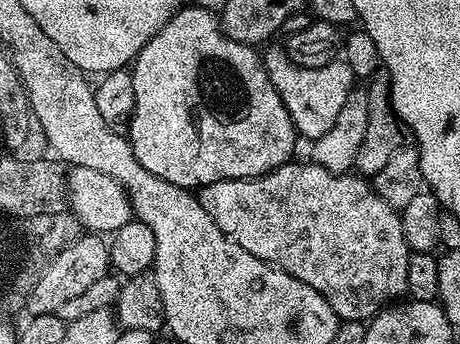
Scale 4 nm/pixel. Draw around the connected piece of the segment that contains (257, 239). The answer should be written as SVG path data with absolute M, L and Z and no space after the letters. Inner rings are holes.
M288 162L279 168L273 169L272 172L267 172L263 176L252 176L250 180L214 180L212 184L205 184L202 188L198 189L197 198L201 202L205 214L209 214L209 218L213 218L213 222L217 222L219 229L233 242L237 242L237 246L249 250L249 254L261 258L266 264L273 264L275 267L293 274L293 278L297 278L301 282L313 286L313 290L321 293L329 302L329 306L333 306L333 310L339 315L340 321L370 321L379 315L384 306L398 301L402 297L399 295L404 295L407 292L409 258L412 251L408 248L407 239L403 233L402 215L400 215L396 208L389 206L389 202L385 202L380 198L375 192L374 187L362 175L330 172L322 168L320 164L314 162L306 162L307 164L295 163Z

